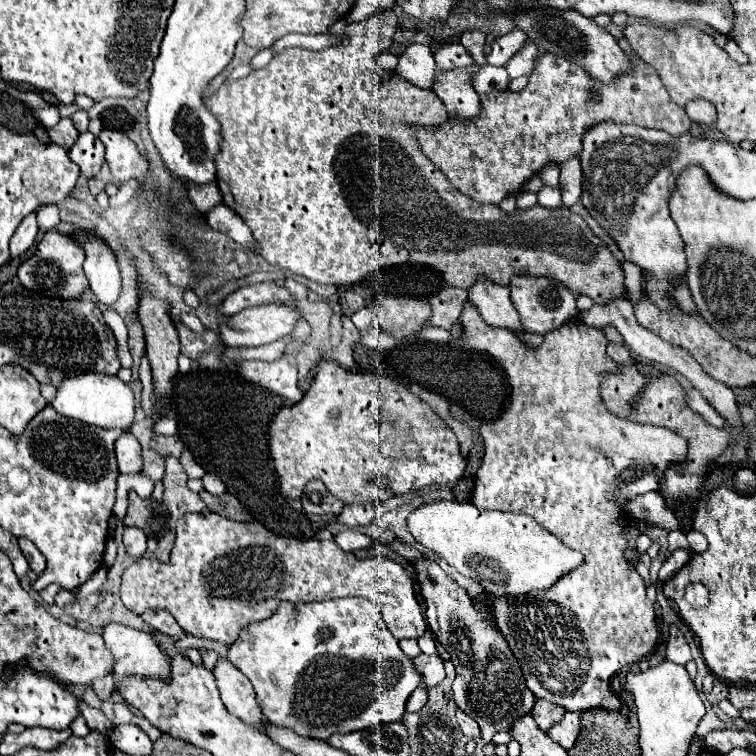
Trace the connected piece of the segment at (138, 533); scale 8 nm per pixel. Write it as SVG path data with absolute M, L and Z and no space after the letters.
M124 528L124 546L134 558L144 556L144 552L146 552L146 534L140 528Z

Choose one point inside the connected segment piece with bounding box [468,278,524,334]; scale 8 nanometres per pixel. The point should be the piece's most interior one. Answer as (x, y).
(492, 300)

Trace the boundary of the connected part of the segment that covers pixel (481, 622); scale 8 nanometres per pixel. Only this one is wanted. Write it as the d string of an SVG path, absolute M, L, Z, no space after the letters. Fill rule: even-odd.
M418 558L412 566L416 570L420 594L426 602L426 622L438 642L448 650L456 668L456 680L452 684L454 702L480 724L484 742L490 742L496 732L508 732L512 720L530 712L536 698L528 690L520 664L494 622L492 608L476 608L476 600L452 578L448 578L434 560Z

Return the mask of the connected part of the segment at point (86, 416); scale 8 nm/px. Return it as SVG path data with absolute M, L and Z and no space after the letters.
M82 372L62 380L62 384L56 388L52 408L62 416L82 420L92 426L128 430L134 418L134 394L132 388L124 384L118 376L108 376L102 372Z

